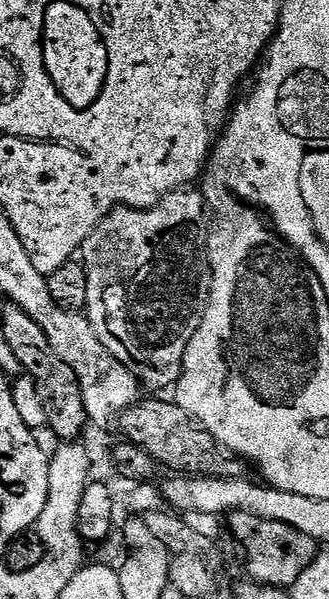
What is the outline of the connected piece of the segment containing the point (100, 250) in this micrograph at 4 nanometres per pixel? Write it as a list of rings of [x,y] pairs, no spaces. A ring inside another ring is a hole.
[[[183,188],[175,190],[173,194],[170,194],[164,200],[160,200],[146,210],[136,210],[132,206],[116,207],[86,237],[86,243],[81,248],[80,258],[84,263],[87,274],[87,302],[84,307],[86,317],[89,318],[96,334],[100,336],[104,348],[108,352],[112,352],[112,356],[129,360],[135,367],[143,366],[148,373],[154,374],[150,378],[150,382],[154,386],[162,386],[166,381],[170,381],[170,384],[177,383],[178,375],[182,372],[184,352],[188,348],[192,336],[196,336],[196,328],[202,323],[204,312],[210,303],[210,254],[206,249],[208,248],[208,240],[210,239],[211,225],[212,215],[210,205],[206,202],[205,194],[198,188]]]

